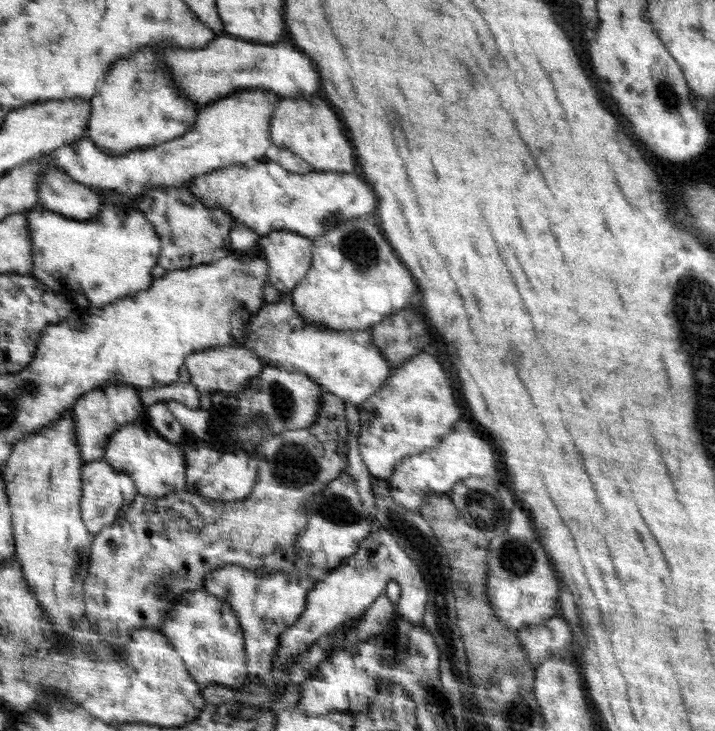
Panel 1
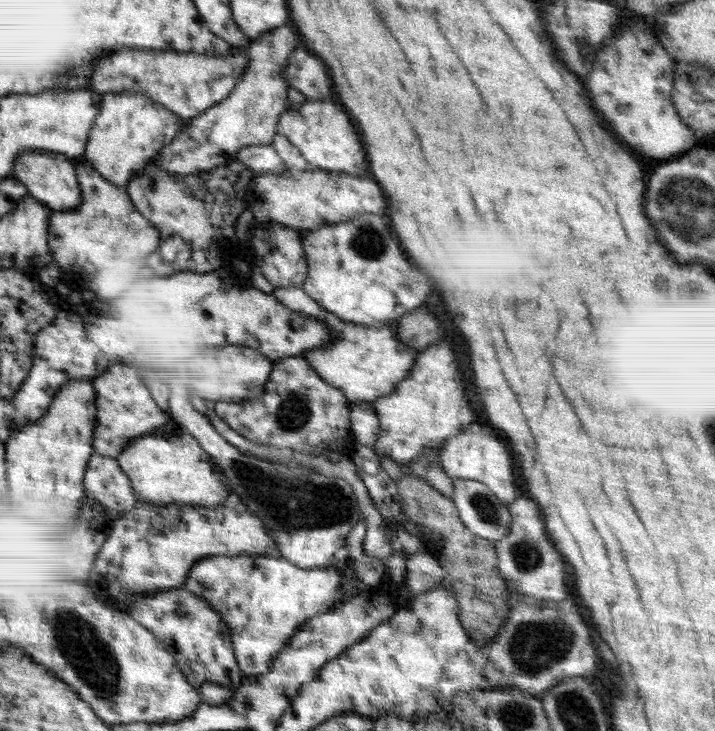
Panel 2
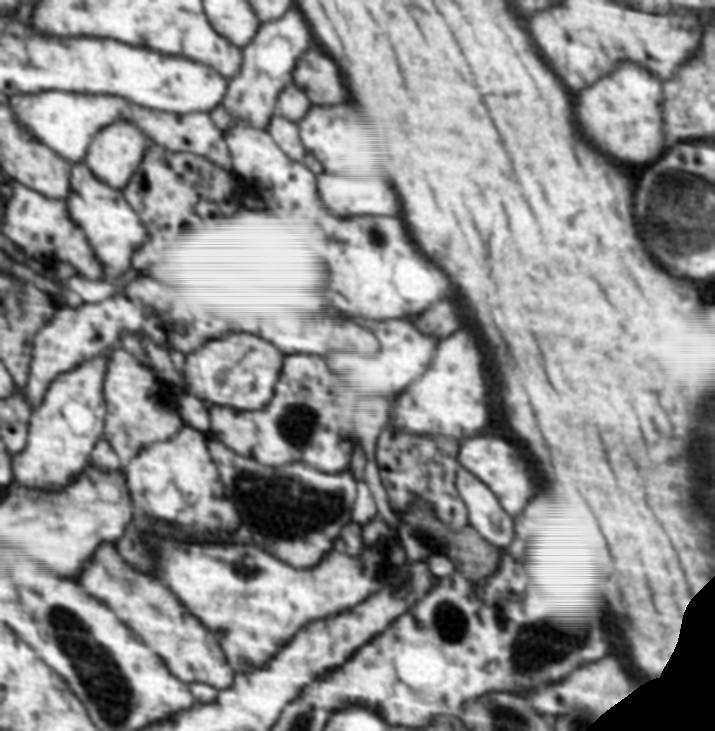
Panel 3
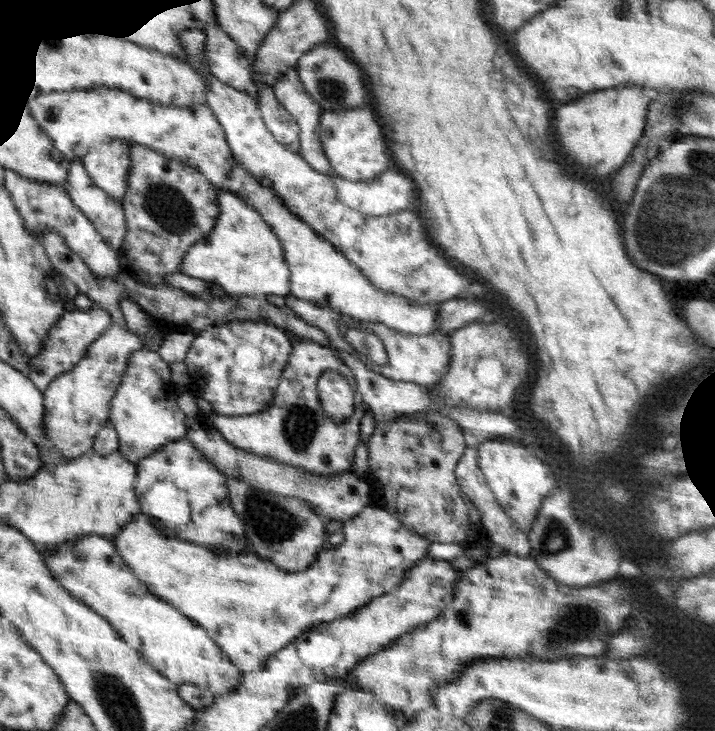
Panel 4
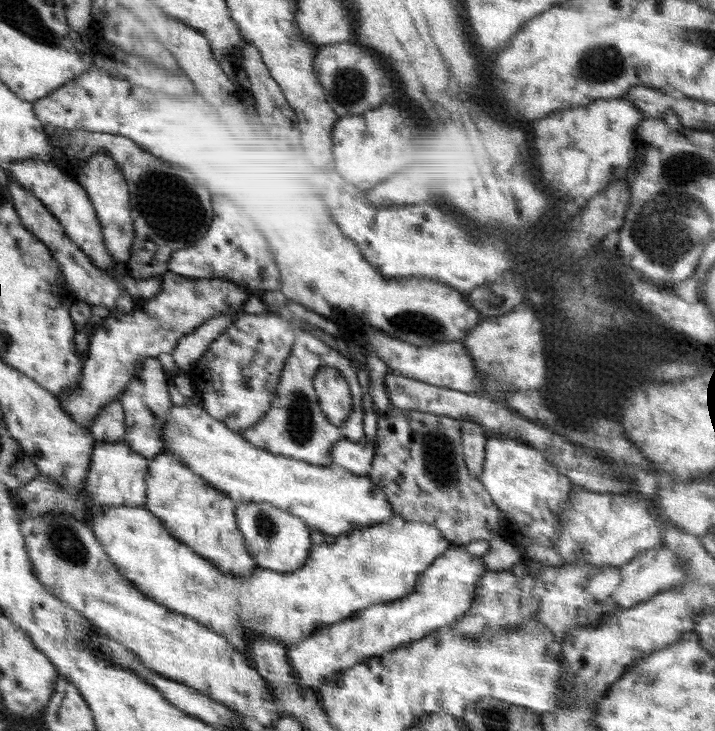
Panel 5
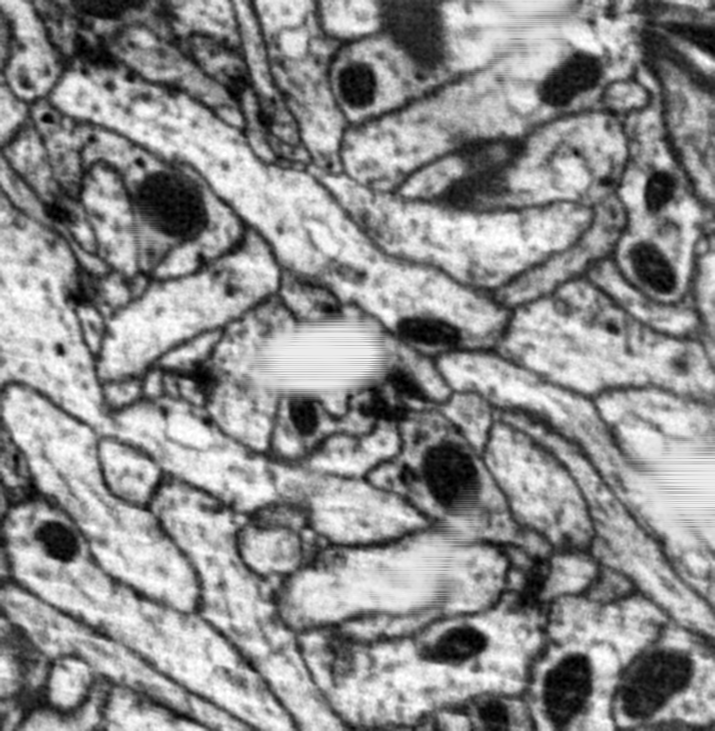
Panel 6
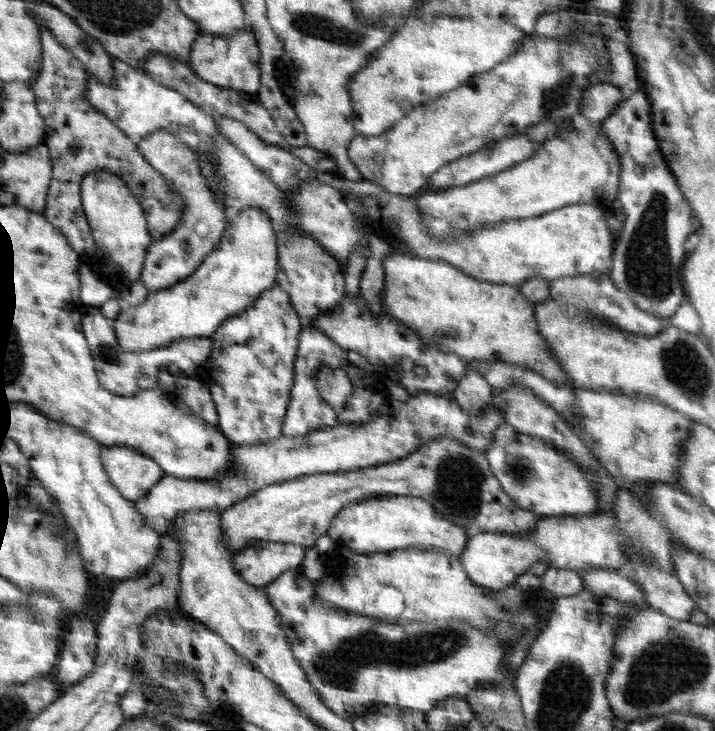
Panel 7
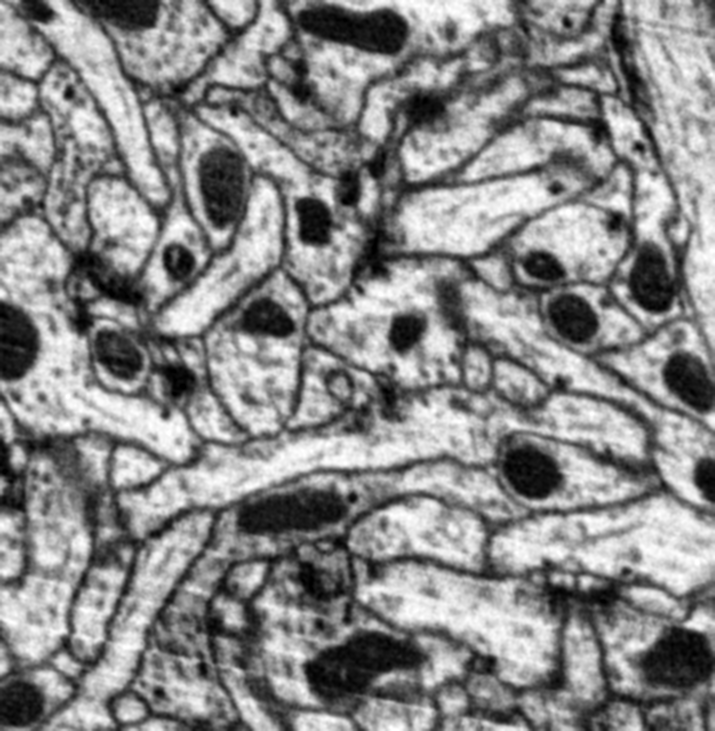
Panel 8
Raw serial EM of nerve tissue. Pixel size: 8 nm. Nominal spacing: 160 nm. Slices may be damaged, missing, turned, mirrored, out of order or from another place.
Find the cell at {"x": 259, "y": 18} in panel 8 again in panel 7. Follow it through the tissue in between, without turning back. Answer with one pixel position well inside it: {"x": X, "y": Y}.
{"x": 236, "y": 62}

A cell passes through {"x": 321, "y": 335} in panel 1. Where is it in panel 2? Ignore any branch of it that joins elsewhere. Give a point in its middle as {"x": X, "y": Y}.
{"x": 367, "y": 362}

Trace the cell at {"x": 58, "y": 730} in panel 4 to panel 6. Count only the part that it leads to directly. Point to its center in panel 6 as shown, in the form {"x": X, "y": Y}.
{"x": 70, "y": 681}

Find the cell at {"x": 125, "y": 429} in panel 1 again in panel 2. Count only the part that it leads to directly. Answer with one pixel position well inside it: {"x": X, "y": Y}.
{"x": 171, "y": 467}

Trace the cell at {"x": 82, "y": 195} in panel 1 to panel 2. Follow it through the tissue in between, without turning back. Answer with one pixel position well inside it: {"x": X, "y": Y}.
{"x": 52, "y": 178}

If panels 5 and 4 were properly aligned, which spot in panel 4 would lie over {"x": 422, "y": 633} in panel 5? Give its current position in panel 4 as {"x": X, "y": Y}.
{"x": 422, "y": 633}

